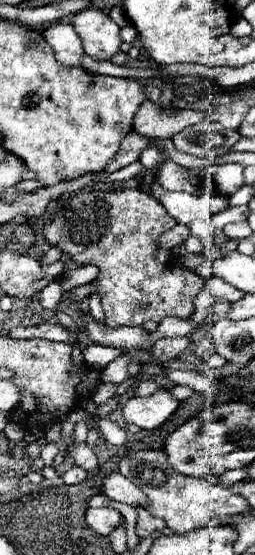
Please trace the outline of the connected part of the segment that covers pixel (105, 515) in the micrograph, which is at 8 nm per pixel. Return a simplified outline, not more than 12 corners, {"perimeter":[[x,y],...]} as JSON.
{"perimeter":[[88,509],[86,521],[98,535],[122,523],[116,509]]}

